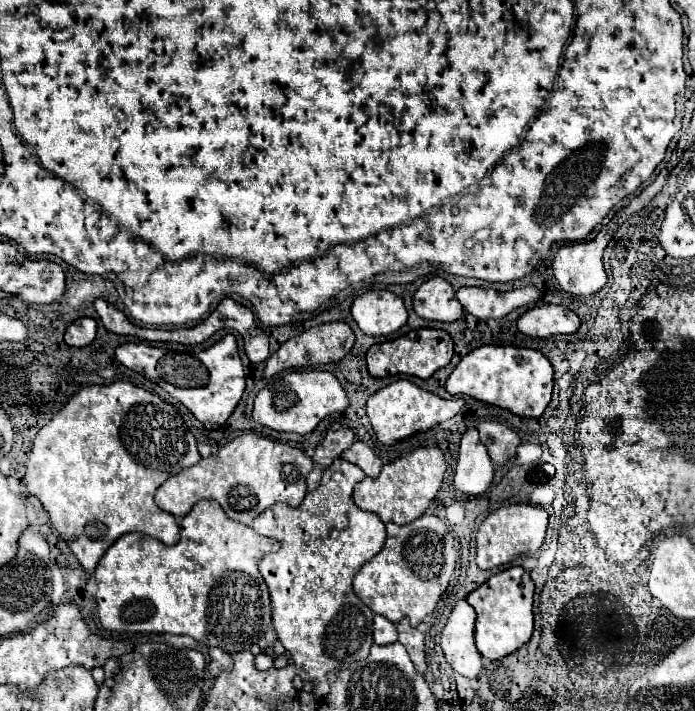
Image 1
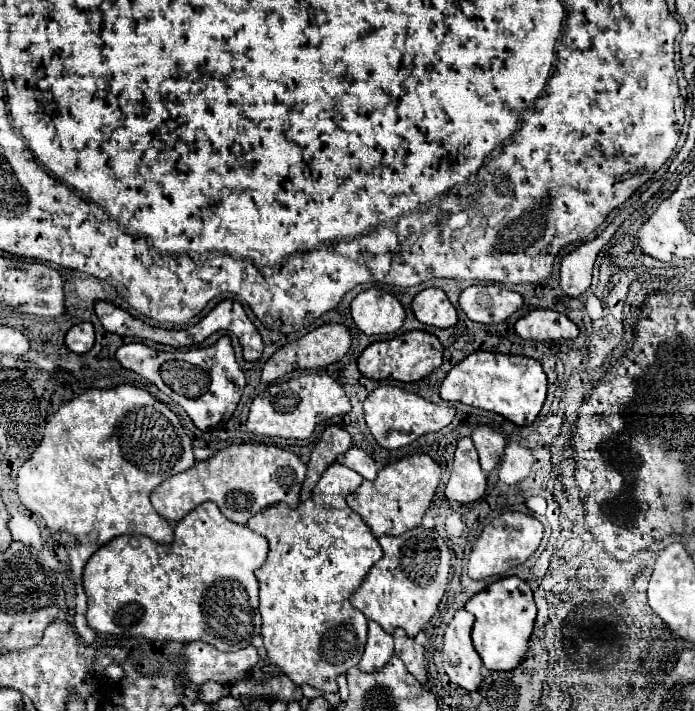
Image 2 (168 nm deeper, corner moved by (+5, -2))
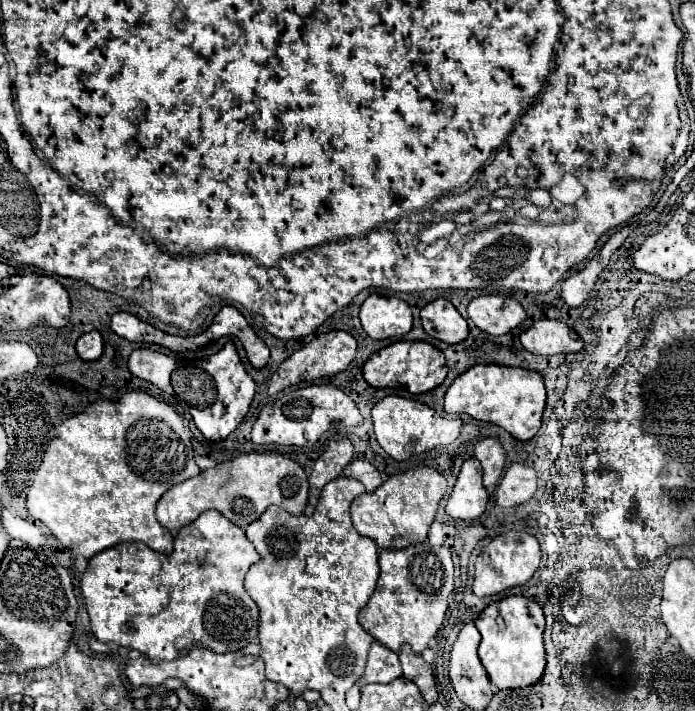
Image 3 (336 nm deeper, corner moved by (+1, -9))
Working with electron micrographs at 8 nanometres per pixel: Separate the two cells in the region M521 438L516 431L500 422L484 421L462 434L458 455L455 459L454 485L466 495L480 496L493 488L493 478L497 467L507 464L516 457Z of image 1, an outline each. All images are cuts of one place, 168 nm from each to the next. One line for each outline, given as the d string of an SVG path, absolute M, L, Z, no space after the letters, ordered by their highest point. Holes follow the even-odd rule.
M484 421L477 426L480 439L493 461L494 467L503 466L516 457L517 447L521 445L521 438L516 431L500 422Z
M477 427L462 434L455 459L454 485L466 495L480 496L493 488L496 467L485 444L481 442Z

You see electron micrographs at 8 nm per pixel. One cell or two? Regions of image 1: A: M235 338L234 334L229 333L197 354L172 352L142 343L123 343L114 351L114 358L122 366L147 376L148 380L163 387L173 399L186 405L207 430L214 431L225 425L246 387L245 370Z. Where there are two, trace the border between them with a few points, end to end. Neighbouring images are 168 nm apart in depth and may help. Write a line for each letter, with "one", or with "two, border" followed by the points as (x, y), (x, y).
A: one

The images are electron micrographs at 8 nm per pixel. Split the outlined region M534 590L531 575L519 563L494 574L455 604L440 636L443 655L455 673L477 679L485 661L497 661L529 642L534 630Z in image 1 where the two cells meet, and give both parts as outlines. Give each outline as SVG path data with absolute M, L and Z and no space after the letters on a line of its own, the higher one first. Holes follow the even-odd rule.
M519 563L494 574L467 594L466 600L476 613L474 638L483 660L497 661L529 642L534 630L534 590L531 575Z
M466 599L459 600L446 620L440 636L440 647L455 673L477 679L485 660L475 644L476 613Z

